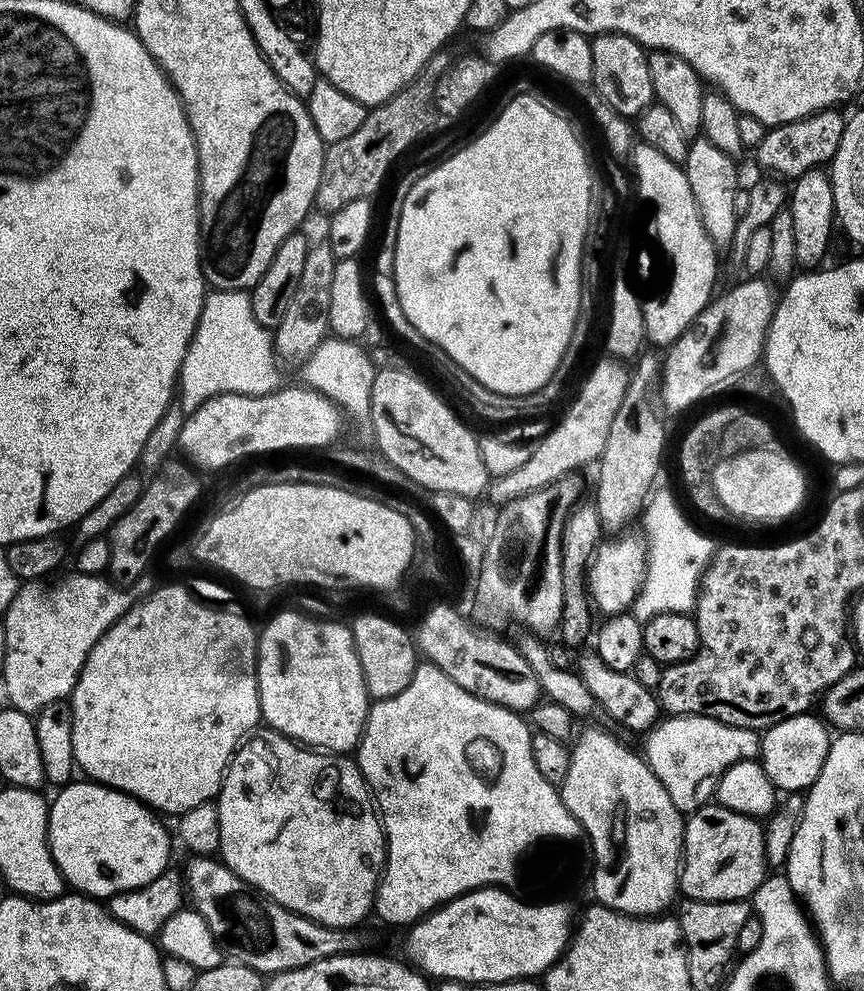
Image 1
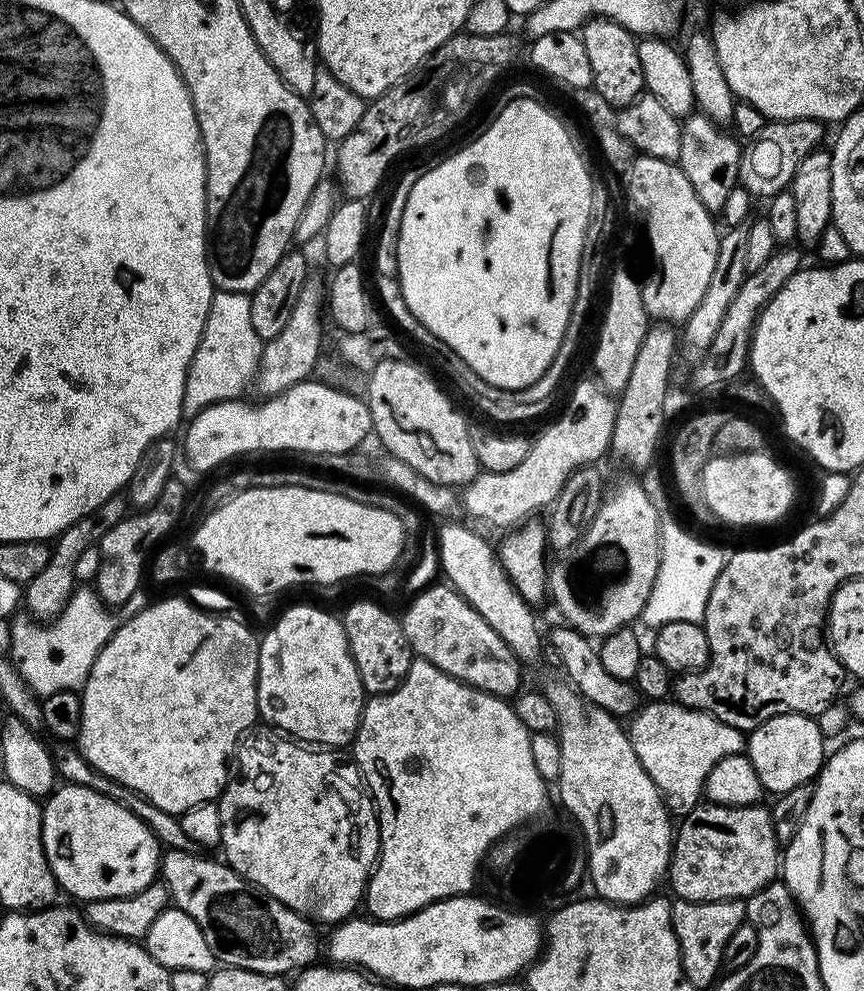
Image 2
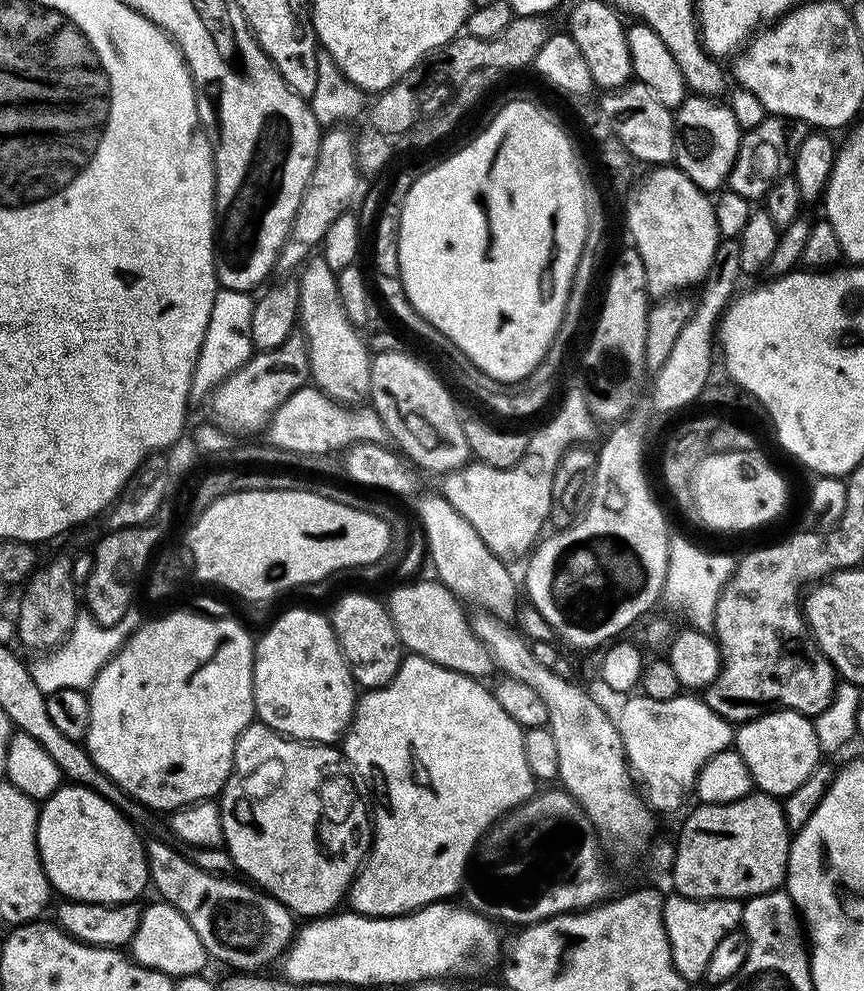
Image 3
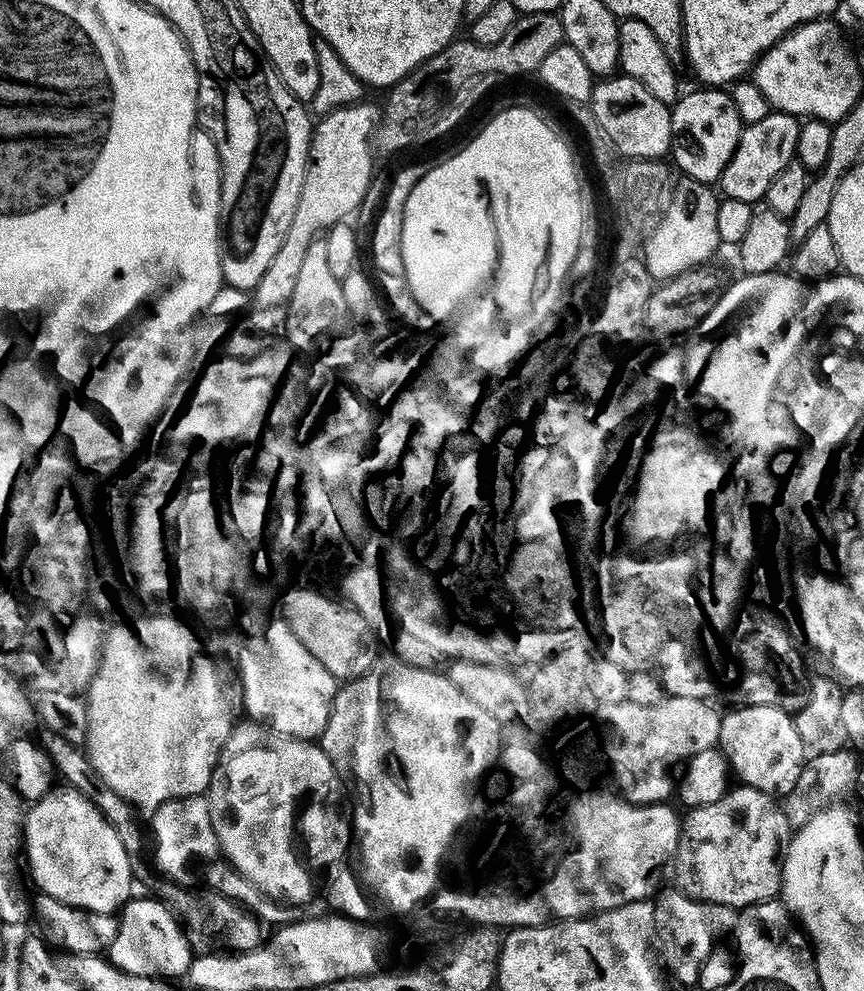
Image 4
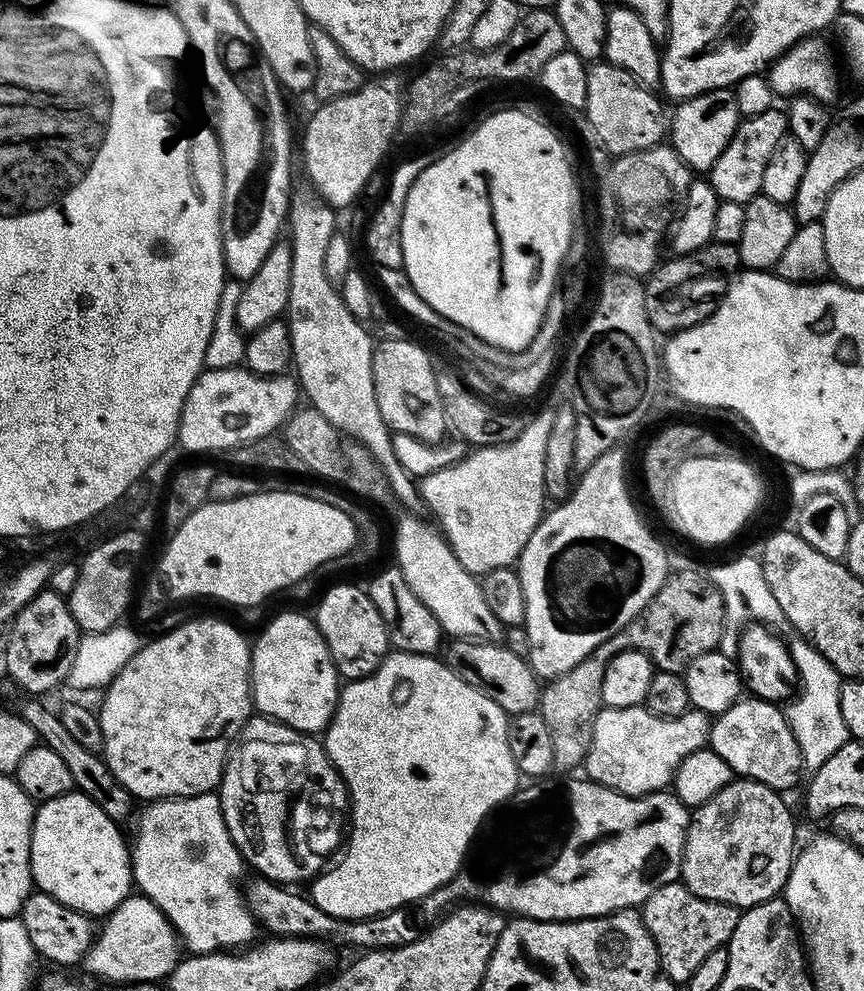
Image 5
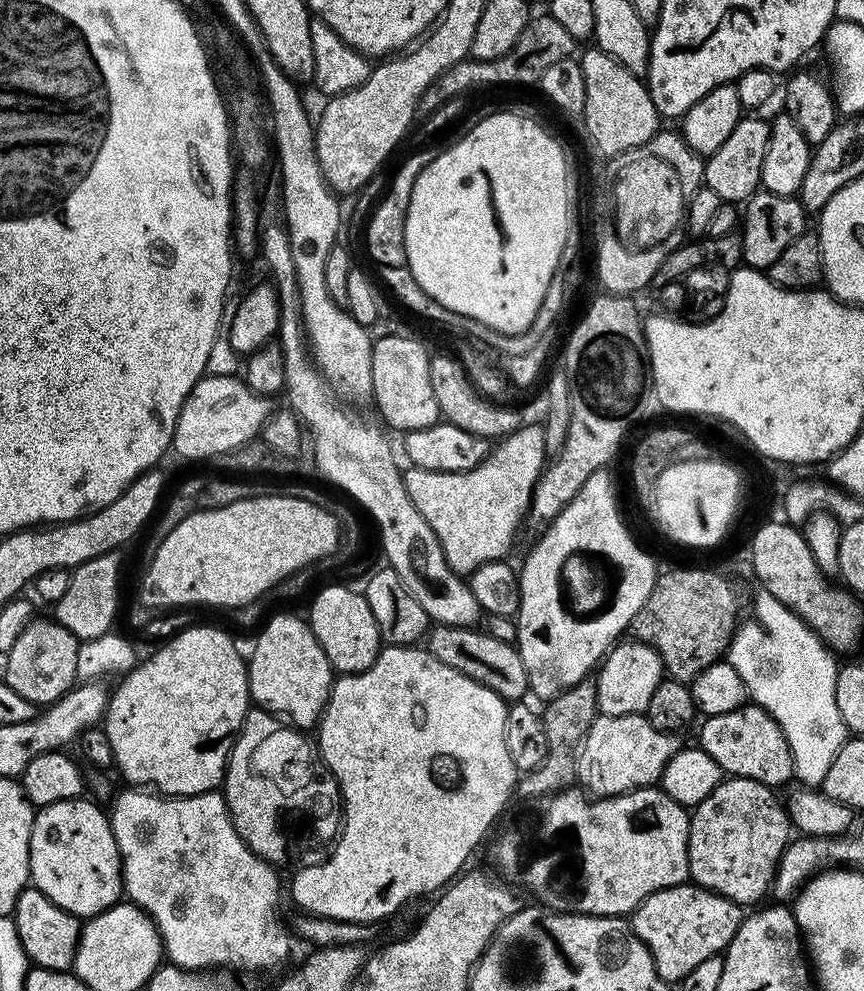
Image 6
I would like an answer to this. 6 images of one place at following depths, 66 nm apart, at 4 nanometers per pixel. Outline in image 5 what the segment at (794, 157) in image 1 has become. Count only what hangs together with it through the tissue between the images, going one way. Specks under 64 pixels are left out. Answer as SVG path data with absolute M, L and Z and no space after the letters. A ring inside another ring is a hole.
M779 107L766 110L766 114L746 116L734 130L734 138L718 154L718 162L710 169L710 183L721 201L745 205L754 197L761 195L762 174L766 174L766 166L774 158L786 137L789 135L788 118Z

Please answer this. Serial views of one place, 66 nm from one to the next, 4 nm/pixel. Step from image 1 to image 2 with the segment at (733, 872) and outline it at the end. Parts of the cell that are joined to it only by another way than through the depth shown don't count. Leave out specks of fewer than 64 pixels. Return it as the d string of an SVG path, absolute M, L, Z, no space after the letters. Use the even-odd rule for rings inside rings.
M701 802L696 807L691 808L686 815L679 821L678 827L674 832L672 842L672 861L668 864L667 883L672 883L672 888L676 891L675 895L681 900L689 900L690 902L718 902L719 900L744 900L761 892L767 884L773 883L777 879L778 873L782 868L782 846L776 841L774 834L774 822L772 821L772 813L767 807L760 804L751 804L750 806L738 806L731 808L725 804L713 804L711 802Z

